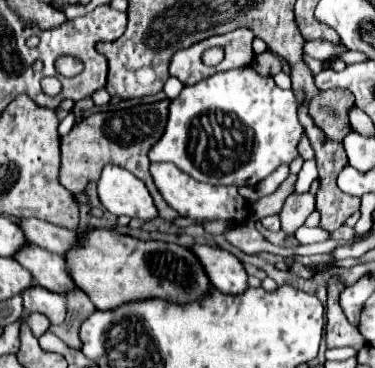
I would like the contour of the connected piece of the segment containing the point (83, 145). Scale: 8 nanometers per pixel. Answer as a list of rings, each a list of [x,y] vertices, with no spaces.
[[[158,100],[152,104],[138,104],[132,108],[122,108],[122,110],[108,110],[108,112],[98,112],[88,118],[84,118],[80,124],[76,124],[70,134],[62,138],[62,166],[60,166],[60,184],[74,194],[84,190],[88,182],[96,182],[102,174],[102,168],[106,164],[116,164],[138,176],[150,190],[156,208],[160,210],[160,216],[164,220],[174,220],[178,214],[170,210],[170,206],[164,204],[162,194],[158,192],[152,176],[150,176],[150,160],[148,152],[150,148],[162,138],[168,122],[168,106],[170,100]]]

